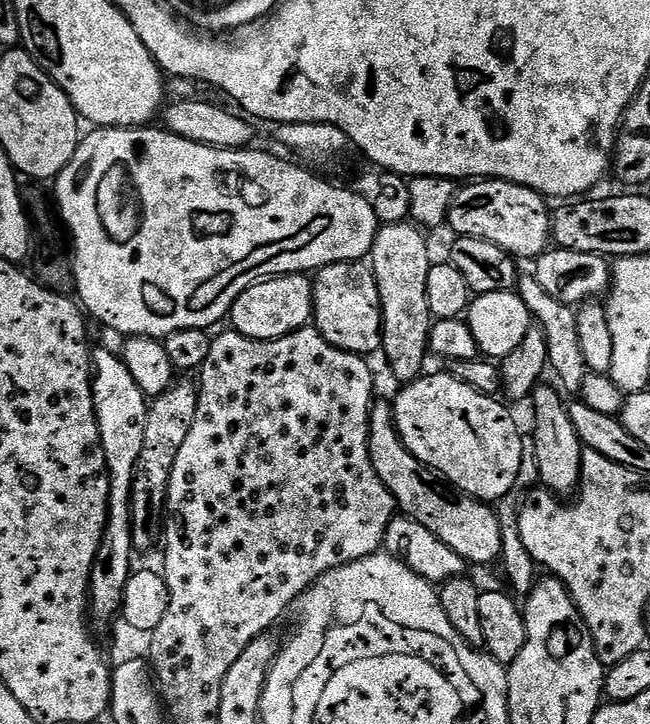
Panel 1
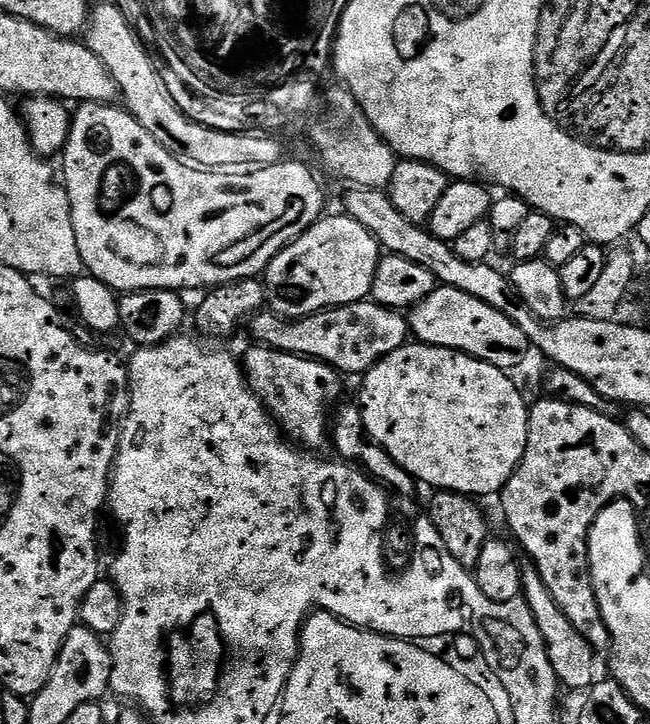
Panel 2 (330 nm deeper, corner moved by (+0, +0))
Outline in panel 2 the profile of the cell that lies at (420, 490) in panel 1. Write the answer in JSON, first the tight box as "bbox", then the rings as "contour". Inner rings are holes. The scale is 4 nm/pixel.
{"bbox":[522,566,598,690],"contour":[[[534,566],[523,569],[522,582],[524,583],[522,598],[530,606],[530,614],[534,614],[534,622],[538,622],[538,630],[542,630],[550,666],[554,666],[557,681],[563,687],[565,684],[568,688],[581,688],[581,690],[591,688],[598,676],[596,673],[597,649],[592,648],[590,642],[586,642],[586,638],[582,638],[582,634],[578,634],[578,630],[574,630],[570,618],[566,618],[566,614],[562,614],[558,602],[554,602],[554,594],[550,594],[546,582],[542,582],[542,578]]]}

